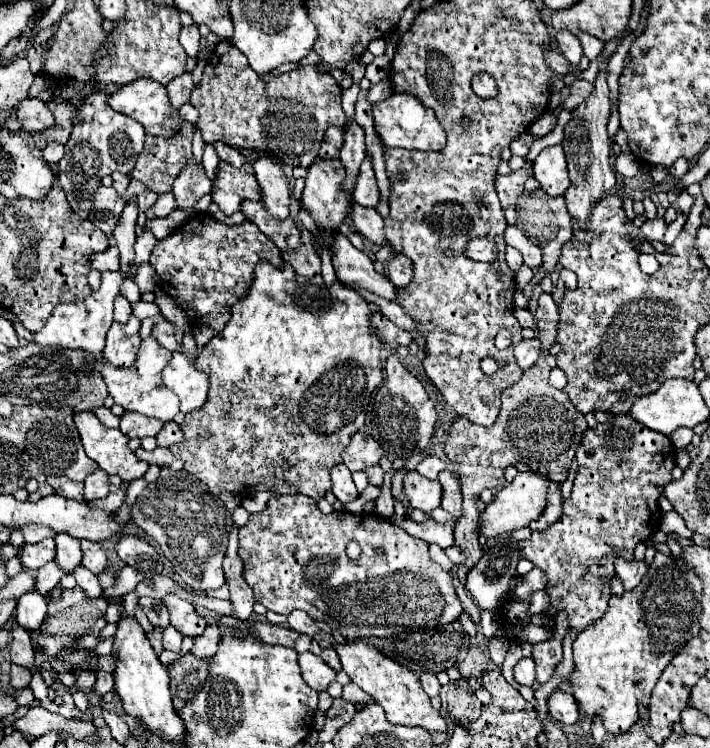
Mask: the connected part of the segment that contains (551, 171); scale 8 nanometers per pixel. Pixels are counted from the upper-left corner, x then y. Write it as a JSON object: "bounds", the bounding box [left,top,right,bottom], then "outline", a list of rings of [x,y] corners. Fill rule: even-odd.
{"bounds":[534,145,570,197],"outline":[[[562,145],[546,147],[540,151],[540,155],[534,159],[534,177],[538,179],[540,187],[548,195],[558,197],[566,193],[570,179],[566,171],[566,159],[564,159]]]}

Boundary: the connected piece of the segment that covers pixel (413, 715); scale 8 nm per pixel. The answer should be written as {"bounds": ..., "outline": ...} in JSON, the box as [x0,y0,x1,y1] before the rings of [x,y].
{"bounds":[332,641,446,731],"outline":[[[354,641],[354,643],[334,643],[332,645],[340,657],[342,669],[348,673],[348,677],[368,695],[374,697],[374,701],[386,711],[386,717],[390,723],[396,725],[418,725],[428,731],[446,731],[446,721],[430,705],[430,697],[424,693],[420,679],[416,673],[410,669],[402,667],[398,661],[386,657],[382,651],[378,651],[374,645],[364,643],[364,641]]]}

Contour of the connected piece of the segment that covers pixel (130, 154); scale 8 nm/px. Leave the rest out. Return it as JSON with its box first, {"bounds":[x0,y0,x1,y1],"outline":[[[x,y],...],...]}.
{"bounds":[58,93,144,219],"outline":[[[96,93],[88,97],[80,107],[82,123],[74,123],[72,135],[68,139],[66,155],[58,163],[58,179],[66,193],[66,199],[70,207],[82,217],[88,219],[92,211],[90,195],[100,187],[100,181],[104,175],[112,175],[114,171],[120,171],[124,175],[132,173],[132,167],[136,167],[136,159],[142,153],[144,143],[144,127],[122,115],[116,113],[112,107],[108,107],[108,93]]]}

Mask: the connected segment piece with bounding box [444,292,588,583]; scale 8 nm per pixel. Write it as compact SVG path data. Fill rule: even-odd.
M543 292L538 299L538 311L536 311L536 327L538 327L538 339L544 345L542 357L524 371L522 379L512 385L510 389L502 391L502 407L500 415L490 427L474 425L468 419L460 417L452 423L448 441L444 445L444 453L448 455L452 469L460 475L462 485L462 517L458 519L454 527L454 539L456 545L466 553L466 563L460 565L458 575L464 583L466 573L476 565L476 561L482 557L480 543L478 543L478 523L480 523L480 511L476 507L476 501L484 489L498 491L506 485L504 471L510 465L526 463L532 471L542 471L552 475L552 481L562 483L566 481L568 467L576 455L576 449L582 443L584 429L588 429L586 419L566 393L550 387L548 375L550 367L546 365L546 355L550 355L550 347L556 343L556 325L558 325L558 313L556 303L551 294Z

